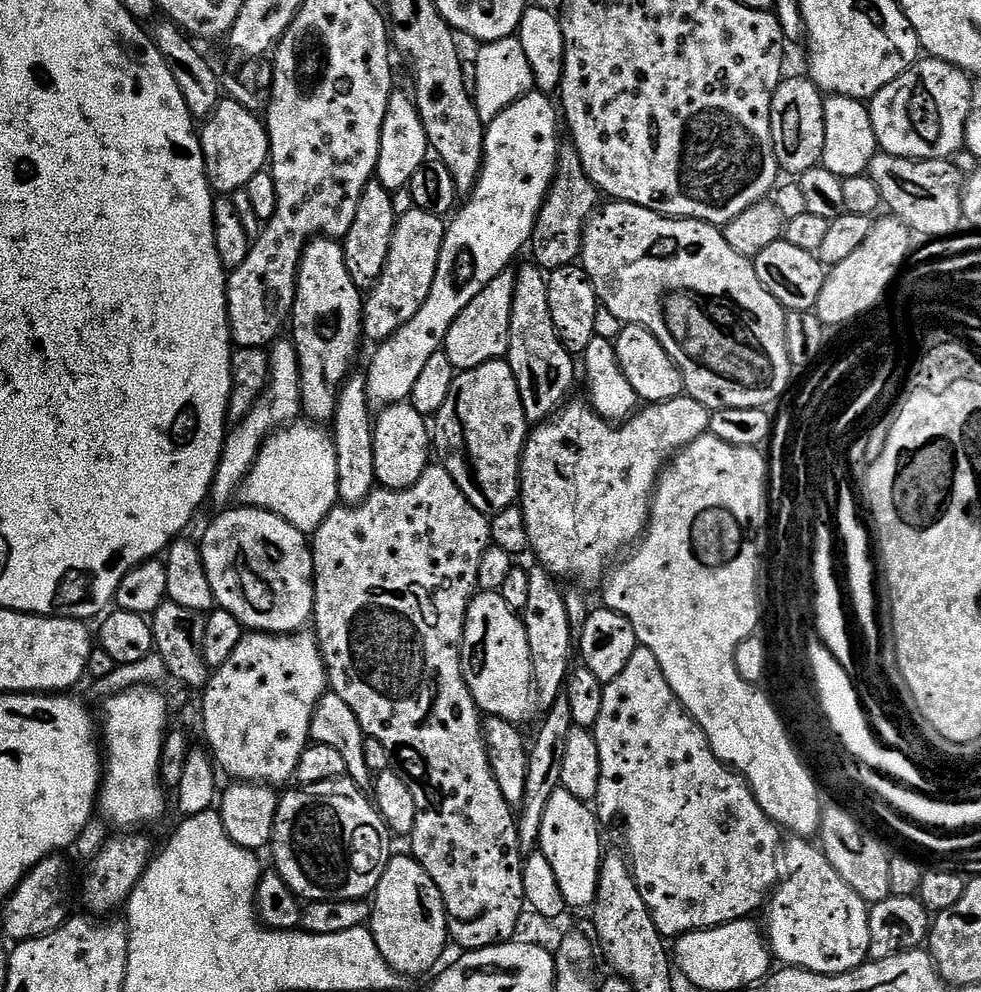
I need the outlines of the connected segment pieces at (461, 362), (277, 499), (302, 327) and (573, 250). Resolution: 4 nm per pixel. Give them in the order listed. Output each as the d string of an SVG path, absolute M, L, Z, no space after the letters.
M512 270L497 272L487 286L458 314L454 326L444 339L443 351L448 353L458 370L477 368L487 360L501 359L510 347L512 335L512 307L516 294L517 273Z
M293 422L275 432L268 437L262 450L248 477L244 479L242 485L243 503L254 508L266 508L270 512L276 512L284 520L289 520L291 524L300 532L305 534L315 533L330 514L330 510L337 507L340 500L340 453L338 445L330 435L327 427L316 422L304 422L300 424Z
M336 238L309 240L300 260L300 275L296 277L296 301L290 317L290 332L292 328L291 339L300 359L302 412L313 421L328 422L335 417L338 393L350 375L348 367L356 360L360 332L362 336L366 328L366 300L363 295L360 297L360 292L361 285L348 269L343 243Z
M574 150L563 151L556 179L552 181L552 188L540 208L540 217L536 219L536 229L530 241L530 250L532 248L536 254L534 260L539 267L545 270L565 268L581 255L585 231L598 208L596 196L598 189L580 155Z

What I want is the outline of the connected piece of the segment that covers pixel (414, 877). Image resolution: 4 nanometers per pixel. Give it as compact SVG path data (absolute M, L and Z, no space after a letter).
M411 854L393 855L388 861L370 903L372 906L370 917L372 937L376 939L378 950L388 959L388 963L396 969L397 973L409 972L410 975L416 976L419 972L430 971L443 958L444 947L450 944L448 911L434 878L430 878L430 874L420 865L415 856Z

